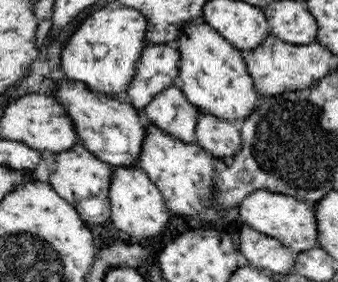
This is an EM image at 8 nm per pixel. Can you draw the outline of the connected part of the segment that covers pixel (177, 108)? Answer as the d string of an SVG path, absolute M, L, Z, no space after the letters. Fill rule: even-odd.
M178 83L162 90L144 110L151 122L168 134L196 143L196 120L200 110L186 98Z

